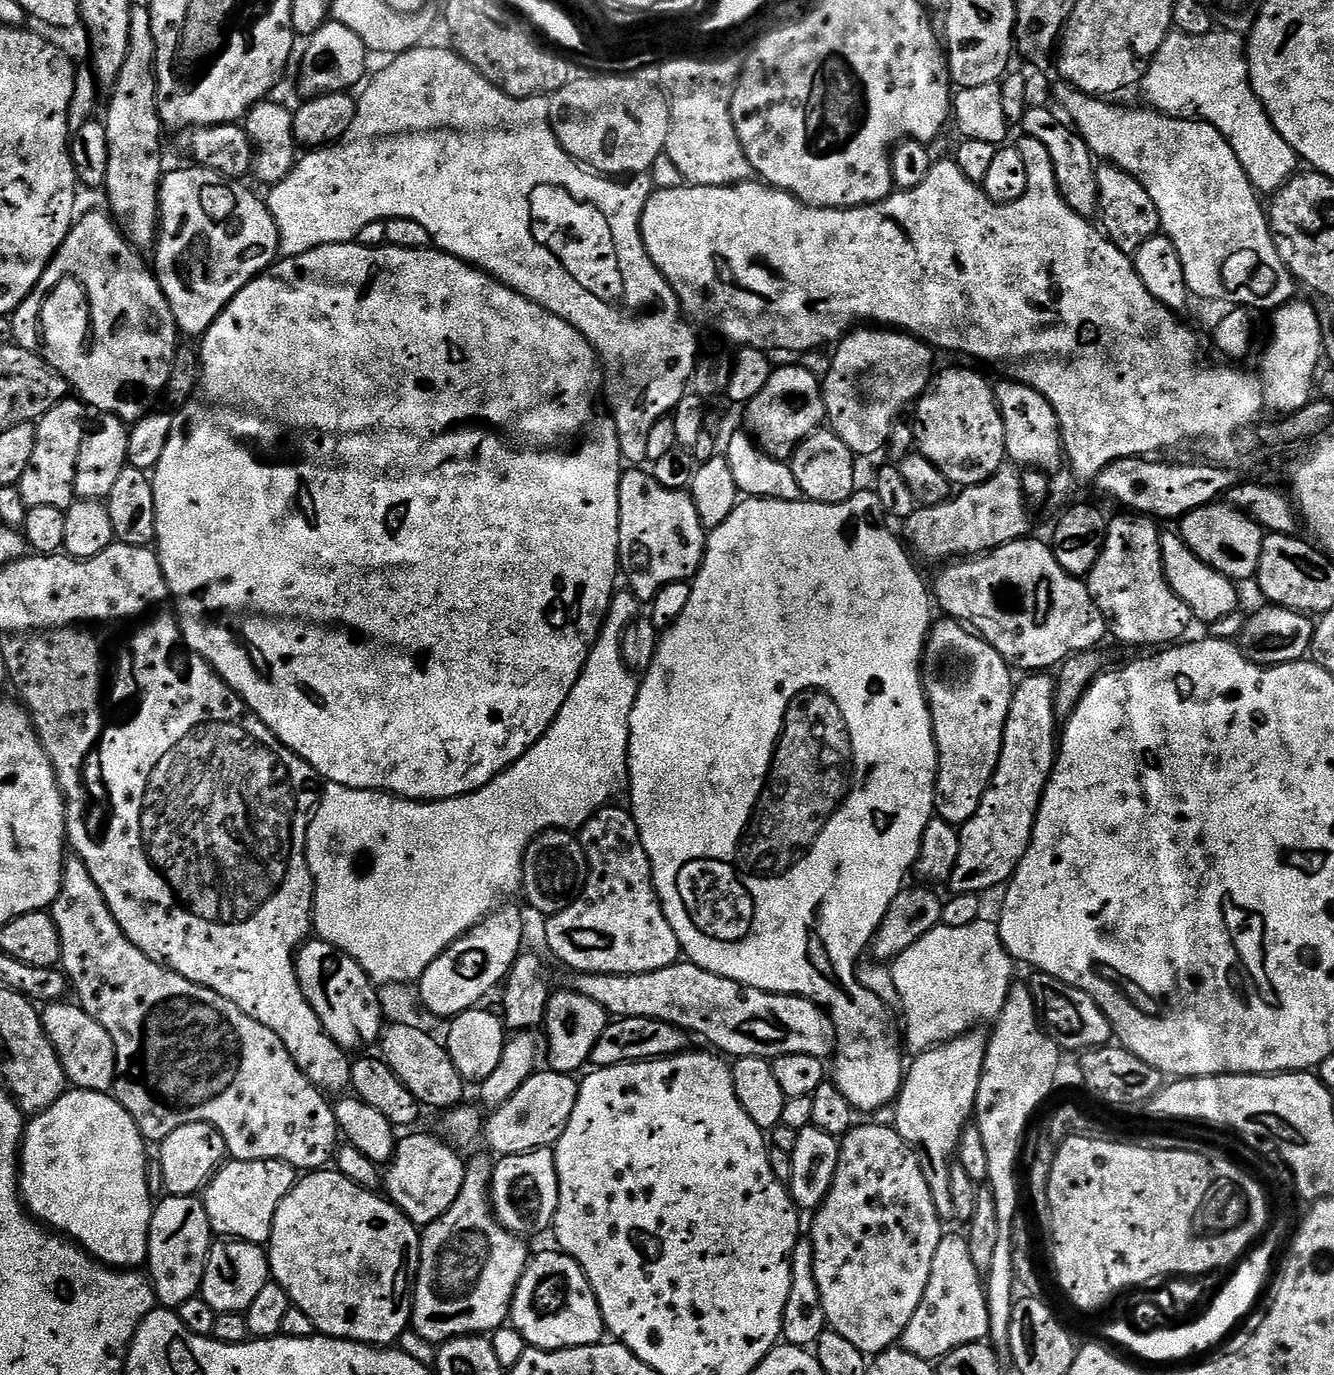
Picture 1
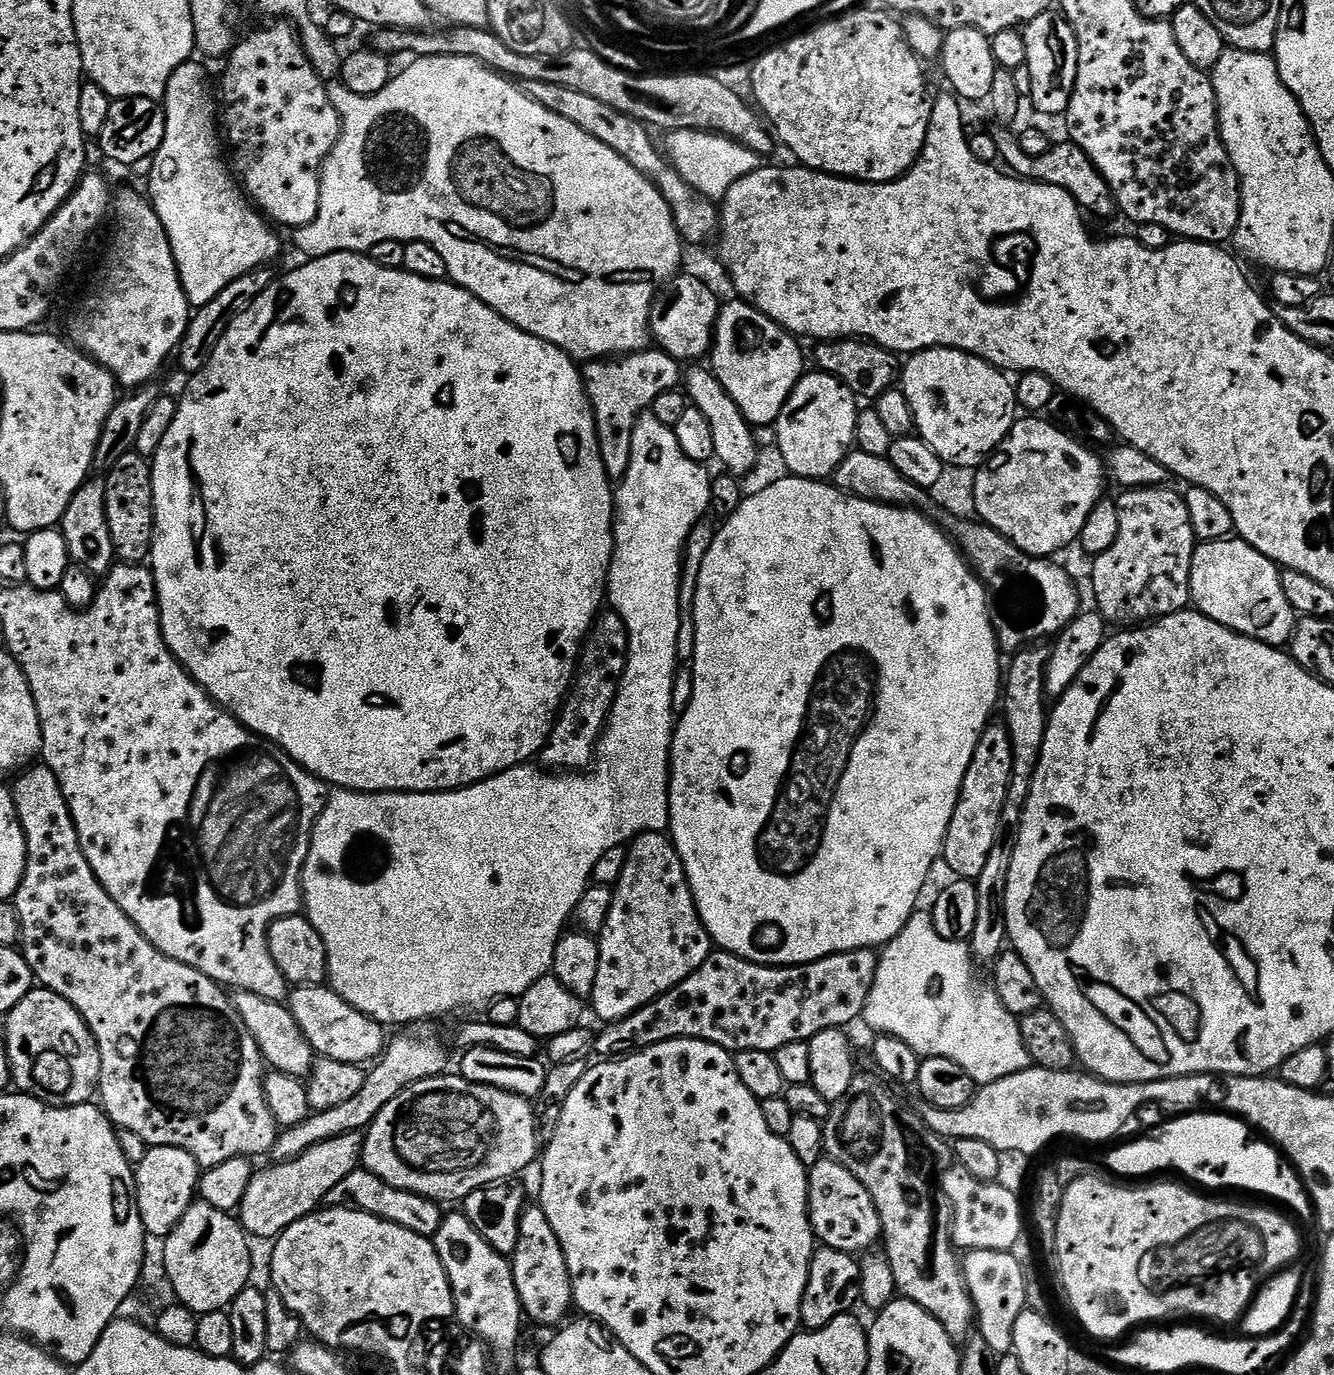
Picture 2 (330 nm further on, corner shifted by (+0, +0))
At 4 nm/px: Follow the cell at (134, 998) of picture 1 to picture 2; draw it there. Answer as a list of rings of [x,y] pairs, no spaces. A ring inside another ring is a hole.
[[[32,766],[21,771],[11,781],[13,784],[10,784],[12,801],[24,831],[26,854],[28,855],[24,877],[14,897],[20,919],[19,947],[22,949],[25,962],[30,966],[35,983],[39,987],[48,988],[54,994],[66,998],[66,1002],[70,1002],[70,1006],[74,1006],[74,1010],[78,1010],[80,1017],[88,1023],[88,1029],[95,1034],[96,1041],[100,1043],[102,1075],[98,1096],[99,1099],[104,1099],[102,1107],[107,1112],[108,1119],[117,1129],[138,1134],[138,1138],[142,1138],[151,1147],[174,1146],[194,1154],[194,1158],[204,1170],[239,1156],[245,1158],[267,1157],[276,1141],[278,1125],[264,1093],[266,1061],[263,1053],[260,1052],[258,1042],[248,1032],[246,1022],[238,1014],[233,997],[221,985],[206,978],[206,974],[202,974],[174,958],[162,955],[141,934],[138,926],[134,926],[134,922],[130,922],[130,918],[124,913],[122,906],[118,906],[118,902],[114,902],[114,898],[110,898],[110,894],[106,894],[102,882],[98,882],[94,870],[90,870],[90,862],[86,862],[86,854],[82,854],[82,846],[78,842],[78,834],[74,826],[74,818],[70,814],[70,806],[62,794],[62,786],[58,782],[54,770],[50,770],[46,766],[36,767]]]

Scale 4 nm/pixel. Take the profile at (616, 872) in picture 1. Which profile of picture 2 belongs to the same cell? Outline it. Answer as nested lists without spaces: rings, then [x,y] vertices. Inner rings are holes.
[[[644,832],[627,850],[622,878],[612,888],[606,926],[598,934],[598,979],[590,1003],[600,1022],[621,1020],[657,1000],[694,974],[714,951],[671,839],[662,832]]]

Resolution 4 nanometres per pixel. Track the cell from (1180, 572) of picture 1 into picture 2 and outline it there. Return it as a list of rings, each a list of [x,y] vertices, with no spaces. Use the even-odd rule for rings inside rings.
[[[1206,540],[1197,543],[1194,550],[1190,600],[1195,611],[1238,634],[1258,642],[1284,646],[1291,641],[1298,616],[1293,612],[1290,602],[1286,602],[1280,573],[1281,569],[1273,560],[1254,550],[1254,546],[1245,540]]]

